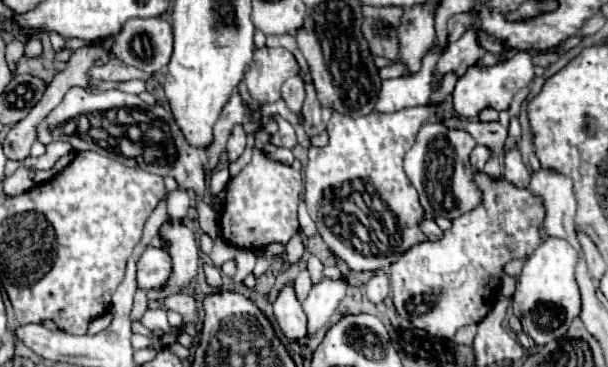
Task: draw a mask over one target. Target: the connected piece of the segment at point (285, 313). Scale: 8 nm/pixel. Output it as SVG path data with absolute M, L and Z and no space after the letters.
M292 283L284 285L282 291L278 293L274 301L274 315L288 339L302 339L306 335L306 323L308 323L306 313L296 297Z

